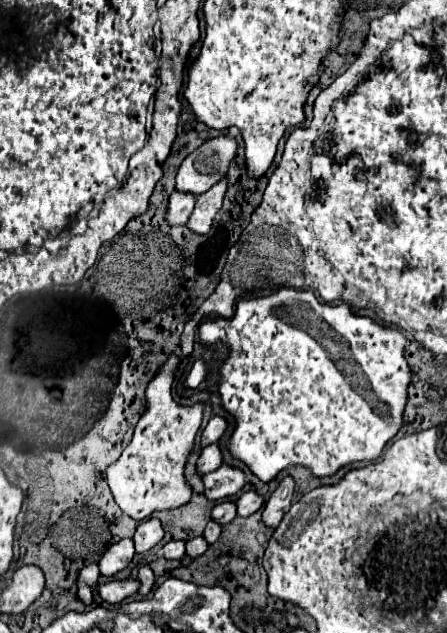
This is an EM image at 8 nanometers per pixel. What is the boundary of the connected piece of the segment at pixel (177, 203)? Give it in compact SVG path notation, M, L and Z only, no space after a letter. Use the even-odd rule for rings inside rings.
M174 192L168 200L168 208L166 208L166 222L170 226L180 226L186 224L192 210L194 210L194 196L192 194L184 194L184 192Z

